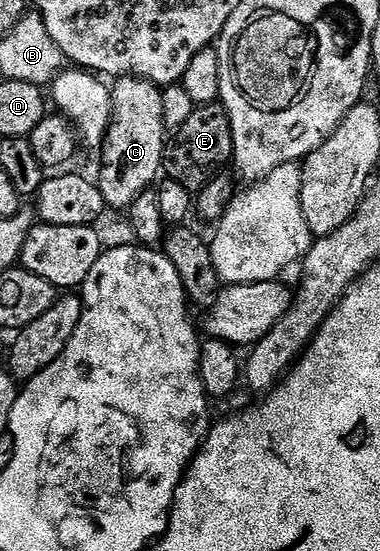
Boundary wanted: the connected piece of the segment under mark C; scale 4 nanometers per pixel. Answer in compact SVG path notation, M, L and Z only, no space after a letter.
M119 78L112 83L113 121L109 124L109 131L105 133L105 141L99 147L101 175L96 175L95 178L110 211L128 211L142 192L158 181L157 173L162 173L167 131L163 120L161 92L162 87L145 78Z

